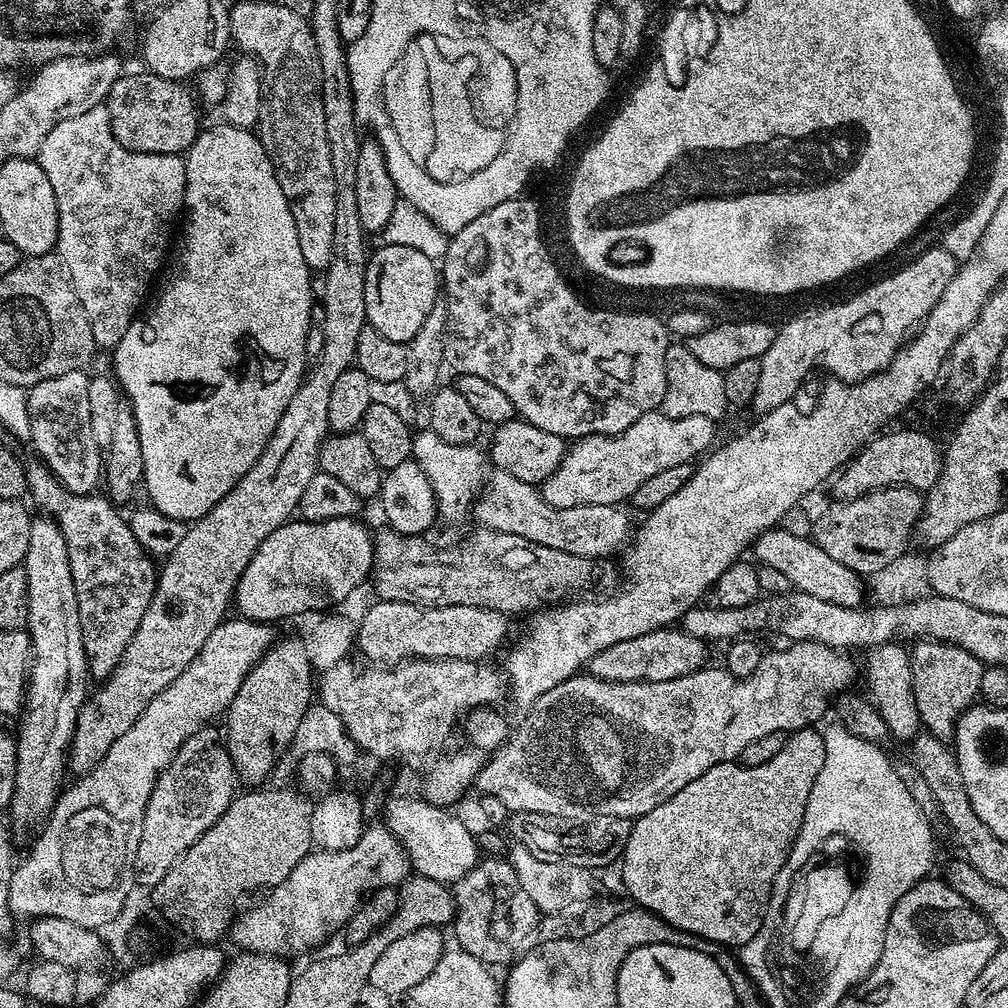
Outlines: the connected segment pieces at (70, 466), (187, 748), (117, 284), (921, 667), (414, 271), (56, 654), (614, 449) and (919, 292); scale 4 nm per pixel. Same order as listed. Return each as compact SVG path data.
M87 371L71 372L70 374L58 374L58 378L46 378L42 382L33 384L27 389L28 410L30 420L30 444L36 447L36 452L41 461L46 465L49 472L68 489L69 492L75 493L76 496L87 496L97 491L96 483L99 485L102 480L102 446L98 442L94 442L94 430L90 430L90 376Z
M212 726L201 728L190 738L186 738L186 742L182 742L174 758L157 776L150 802L146 802L146 814L142 818L142 838L138 838L138 854L134 854L134 874L139 887L151 890L158 882L162 882L162 878L166 878L166 874L183 858L186 850L190 850L190 846L194 846L194 842L198 842L198 838L202 838L202 834L206 834L206 830L210 830L210 826L214 826L214 822L218 822L218 818L226 814L233 796L237 795L236 784L238 785L236 768L227 747L222 743L221 737L220 740L216 737Z
M104 104L66 118L54 126L42 142L38 163L46 170L46 178L50 178L50 187L58 202L55 251L90 318L97 349L114 350L120 345L169 255L174 240L172 227L176 219L177 224L181 219L184 191L188 185L184 161L183 155L146 154L122 146L122 142L114 138L110 114Z
M921 639L910 655L914 702L918 702L923 731L937 740L947 741L955 733L960 715L977 703L986 665L958 645L938 640Z
M404 245L377 247L368 258L365 270L365 314L367 323L394 342L408 344L418 334L426 314L442 292L442 276L437 261Z
M40 518L33 519L30 526L30 546L24 555L24 563L22 567L26 570L28 578L28 627L26 629L30 637L30 667L28 669L28 679L26 681L26 691L24 693L24 703L22 705L22 717L24 721L20 724L20 737L15 737L14 743L16 746L16 789L12 794L12 803L10 805L10 813L20 824L32 824L36 819L45 817L52 805L56 803L61 791L62 785L65 783L66 777L66 753L68 745L72 743L72 731L76 725L77 714L80 708L84 705L86 699L86 691L84 687L90 684L90 674L74 674L74 670L64 670L64 559L68 556L68 547L66 546L66 538L62 534L60 525L56 523L55 519L48 518L48 520L40 520Z
M657 410L642 414L642 418L634 422L634 426L630 426L616 436L581 436L573 443L576 444L573 448L571 445L565 451L558 470L554 470L554 474L550 474L544 481L542 485L544 501L555 508L587 504L623 505L632 497L634 490L642 486L642 482L646 482L648 478L654 478L654 474L658 474L660 470L695 461L701 454L707 453L713 447L712 439L716 436L716 428L717 425L706 416L670 418L665 416L663 411Z
M943 246L928 248L917 260L910 261L893 276L862 289L857 296L852 296L849 300L840 300L837 304L828 304L825 308L816 308L813 312L804 312L801 316L786 321L784 325L779 325L774 342L770 342L770 350L766 350L766 354L759 359L762 379L758 382L758 394L751 402L751 411L763 414L789 403L793 399L792 395L799 390L808 368L825 368L829 372L829 377L843 380L845 384L857 384L859 380L865 380L876 372L884 371L909 337L923 325L930 310L936 305L936 276L951 278L955 276L957 267L958 261Z

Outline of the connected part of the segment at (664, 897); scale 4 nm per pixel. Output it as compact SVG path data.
M809 726L799 728L798 731L791 733L785 739L782 750L778 750L778 754L774 754L774 758L770 758L770 762L766 762L762 766L746 768L739 762L710 766L710 770L698 774L698 778L694 778L694 782L686 782L686 786L682 786L682 790L678 790L678 794L674 794L669 800L664 800L662 806L654 806L654 810L650 810L646 815L635 817L632 833L624 847L622 857L624 865L620 868L629 894L636 899L633 901L639 907L658 914L663 920L673 924L675 928L681 928L690 934L698 934L701 941L713 940L711 942L713 945L727 946L732 950L739 949L741 944L750 942L750 938L754 938L754 934L758 934L758 930L762 926L764 908L768 904L770 890L774 886L774 878L778 874L778 870L782 870L782 866L798 838L798 830L804 821L810 790L814 790L814 782L818 778L818 770L822 770L822 762L826 762L824 733L820 730L815 732L816 730L815 727Z

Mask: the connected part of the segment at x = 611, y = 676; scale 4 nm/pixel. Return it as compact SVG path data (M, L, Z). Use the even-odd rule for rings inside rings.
M676 626L656 628L646 634L638 634L634 638L626 638L622 642L614 642L614 646L606 646L593 660L588 661L586 668L599 680L610 682L634 682L649 680L662 682L685 676L691 672L699 672L705 667L709 645L698 637L681 630Z

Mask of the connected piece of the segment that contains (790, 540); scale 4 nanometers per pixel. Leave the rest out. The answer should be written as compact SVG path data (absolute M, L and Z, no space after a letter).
M777 526L757 536L754 541L754 552L755 548L757 561L766 566L774 566L774 570L786 574L797 593L813 595L844 608L861 607L860 599L864 596L863 590L860 589L861 577L842 566L842 562L834 562L834 558L830 558L826 550L819 548L815 539L790 534L782 526Z

